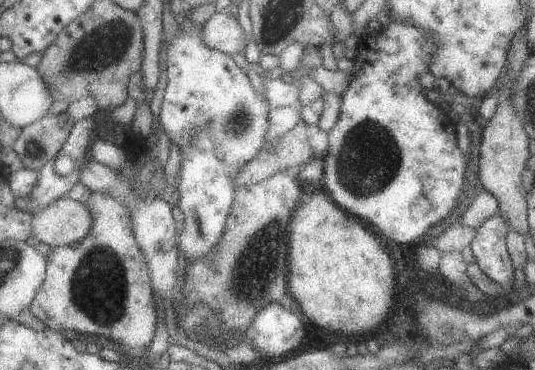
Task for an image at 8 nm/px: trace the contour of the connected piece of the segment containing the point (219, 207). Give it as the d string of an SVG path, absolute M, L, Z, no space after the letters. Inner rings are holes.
M185 16L178 18L178 22L181 24L180 32L166 46L168 82L161 106L160 123L170 142L178 146L181 152L178 189L184 224L177 233L177 247L188 263L206 258L222 240L235 196L234 178L259 152L268 132L269 102L254 90L247 72L240 68L235 56L206 48L202 44L202 27L191 26Z

